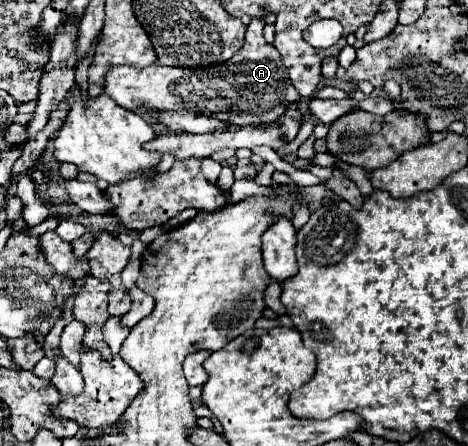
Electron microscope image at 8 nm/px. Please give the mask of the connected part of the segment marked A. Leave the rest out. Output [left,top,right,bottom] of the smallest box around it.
[103,19,301,125]

